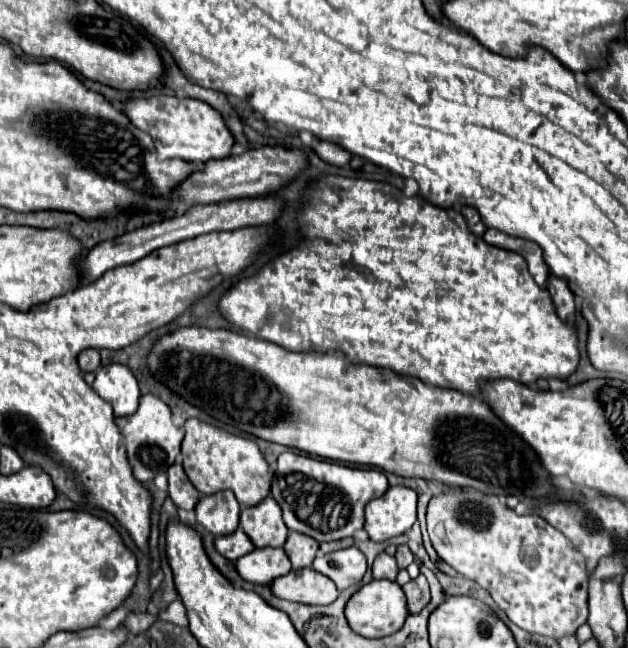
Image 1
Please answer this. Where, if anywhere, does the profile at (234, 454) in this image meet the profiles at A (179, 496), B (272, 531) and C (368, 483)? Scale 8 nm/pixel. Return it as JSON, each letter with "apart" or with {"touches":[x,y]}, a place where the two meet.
{"A":{"touches":[188,478]},"B":{"touches":[257,503]},"C":{"touches":[271,482]}}

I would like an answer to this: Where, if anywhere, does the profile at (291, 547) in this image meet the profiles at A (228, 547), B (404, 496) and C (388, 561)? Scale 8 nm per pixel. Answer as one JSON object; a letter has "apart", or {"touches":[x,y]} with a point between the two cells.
{"A":"apart","B":"apart","C":"apart"}

